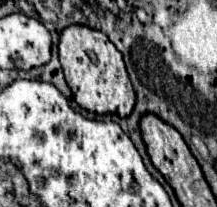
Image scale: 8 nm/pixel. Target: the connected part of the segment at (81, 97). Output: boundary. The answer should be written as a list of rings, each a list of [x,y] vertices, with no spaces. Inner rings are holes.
[[[68,26],[60,34],[58,50],[60,50],[60,64],[64,70],[66,84],[70,86],[78,106],[94,114],[118,114],[120,118],[132,114],[136,94],[130,76],[126,72],[122,54],[116,50],[116,46],[108,40],[104,32],[86,26]],[[92,54],[98,58],[96,64],[90,58]]]

